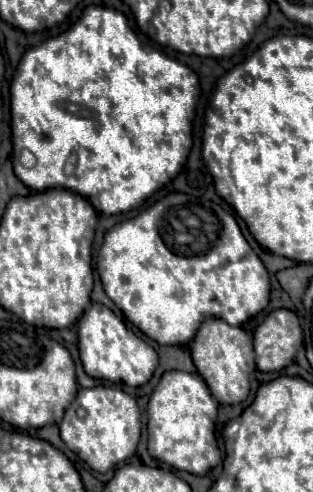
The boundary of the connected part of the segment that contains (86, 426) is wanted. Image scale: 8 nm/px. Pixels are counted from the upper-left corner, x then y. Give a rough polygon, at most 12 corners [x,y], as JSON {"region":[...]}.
{"region":[[116,386],[78,390],[60,438],[104,474],[136,452],[140,408]]}

